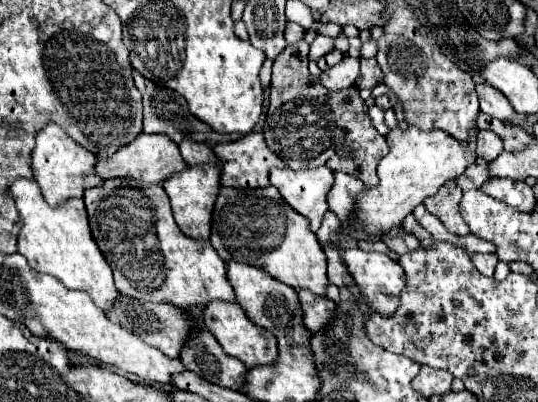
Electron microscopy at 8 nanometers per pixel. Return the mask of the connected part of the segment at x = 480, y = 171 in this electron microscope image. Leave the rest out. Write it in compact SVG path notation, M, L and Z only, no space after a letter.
M481 157L481 159L475 159L473 165L469 165L455 181L463 191L467 191L467 189L481 189L489 179L491 179L489 161Z

